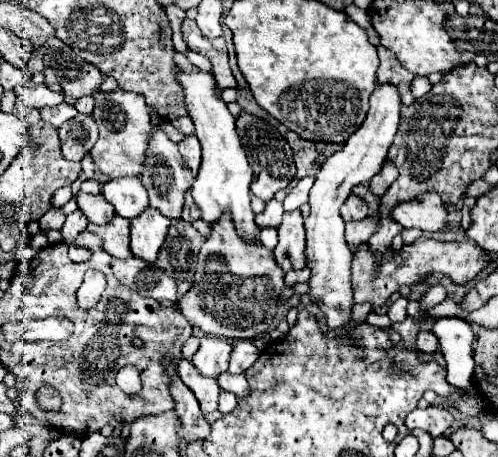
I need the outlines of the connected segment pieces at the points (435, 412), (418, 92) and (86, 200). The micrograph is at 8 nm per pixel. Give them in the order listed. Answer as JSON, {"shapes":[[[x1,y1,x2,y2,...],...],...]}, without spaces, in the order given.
{"shapes":[[[426,407,426,409,414,409,406,417,408,429,424,429,432,437,440,437,450,425,452,425,452,413,448,407]],[[414,79,410,87,412,87,412,95,418,99,418,97,424,97,432,89,432,83,428,79]],[[78,193,76,203,78,203,78,209,88,217,90,223,104,225,114,217,114,207,102,195]]]}

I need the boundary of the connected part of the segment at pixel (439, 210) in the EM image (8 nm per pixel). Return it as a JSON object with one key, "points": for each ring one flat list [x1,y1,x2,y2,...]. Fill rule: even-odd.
{"points":[[422,193,412,201,398,203,390,211,390,217,406,229,418,227,424,233,434,233,446,227,448,211,436,193]]}

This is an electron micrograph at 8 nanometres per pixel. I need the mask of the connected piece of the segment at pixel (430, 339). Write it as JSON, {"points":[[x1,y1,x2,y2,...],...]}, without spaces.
{"points":[[420,331,416,345,418,345,418,349,420,349,422,353,436,353,436,351,438,351,438,339,436,339,436,335,430,333,430,331]]}

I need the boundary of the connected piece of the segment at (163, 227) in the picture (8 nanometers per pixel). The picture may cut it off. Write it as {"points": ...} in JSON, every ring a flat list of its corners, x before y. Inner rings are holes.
{"points":[[148,207,140,217,132,219,130,227,130,251,134,257,156,265,158,251,168,235,170,219,154,207]]}

